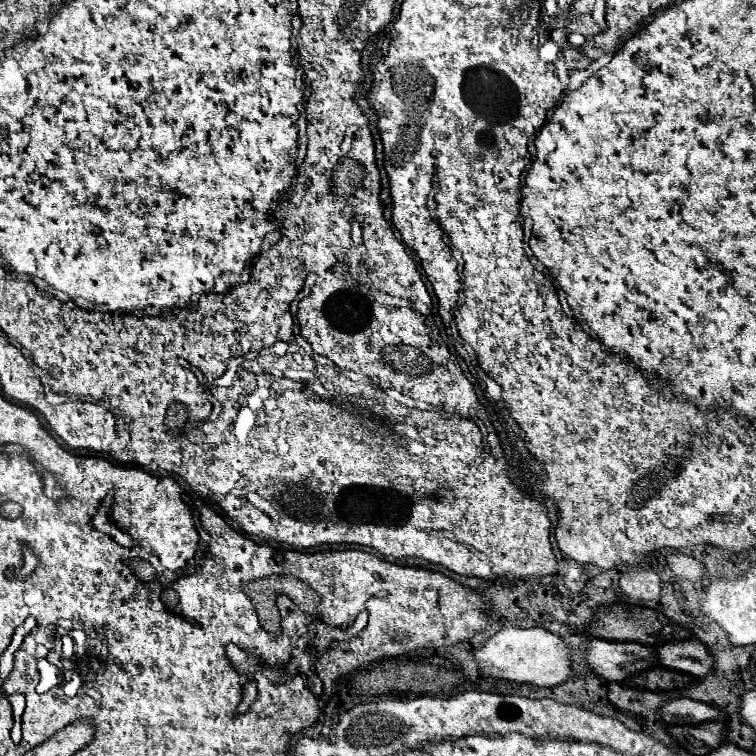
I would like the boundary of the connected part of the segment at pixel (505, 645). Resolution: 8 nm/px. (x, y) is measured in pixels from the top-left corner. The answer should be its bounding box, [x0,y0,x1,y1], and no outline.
[474,628,570,686]

